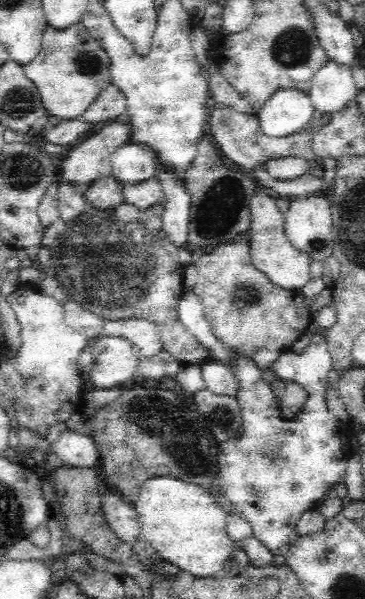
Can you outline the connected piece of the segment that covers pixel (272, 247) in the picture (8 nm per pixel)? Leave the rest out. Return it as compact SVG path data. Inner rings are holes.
M256 188L252 200L250 200L250 212L252 212L252 228L248 230L248 240L250 240L250 250L252 250L252 260L254 264L280 288L300 292L314 276L312 276L312 256L298 250L288 234L286 234L286 214L282 214L276 206L276 200L270 198Z

